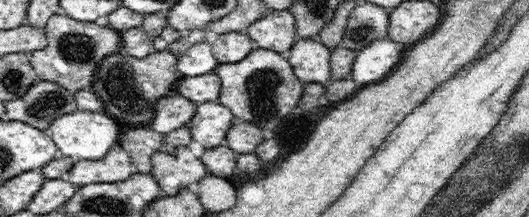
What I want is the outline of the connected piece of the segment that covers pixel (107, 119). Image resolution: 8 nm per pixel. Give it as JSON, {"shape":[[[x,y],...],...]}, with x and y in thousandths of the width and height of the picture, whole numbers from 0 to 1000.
{"shape":[[[149,502],[138,525],[104,544],[91,599],[110,682],[110,714],[134,724],[140,751],[195,728],[217,664],[229,654],[233,618],[233,599],[225,599],[225,562],[198,516],[153,516]]]}

